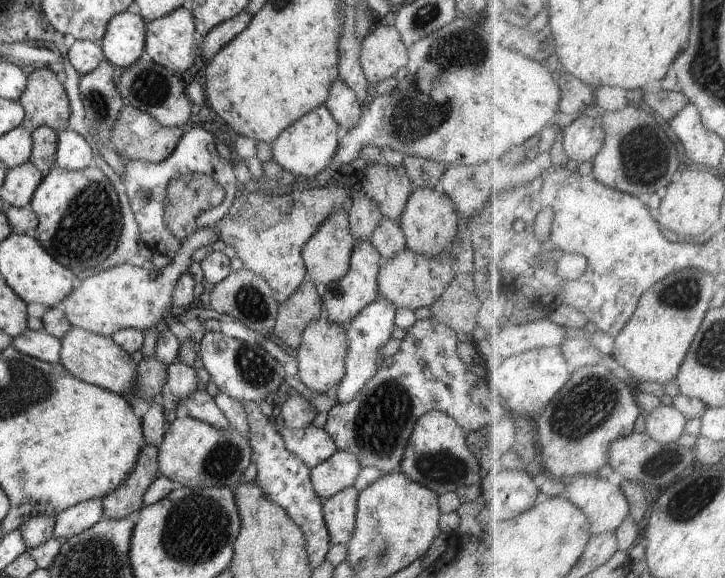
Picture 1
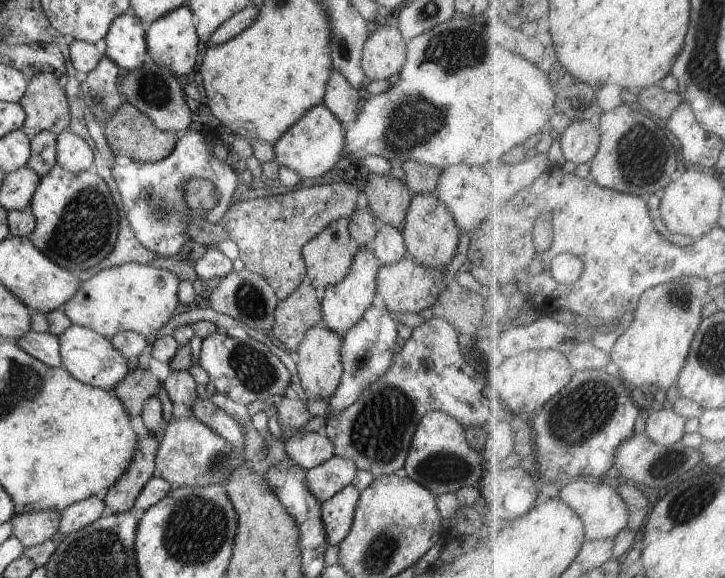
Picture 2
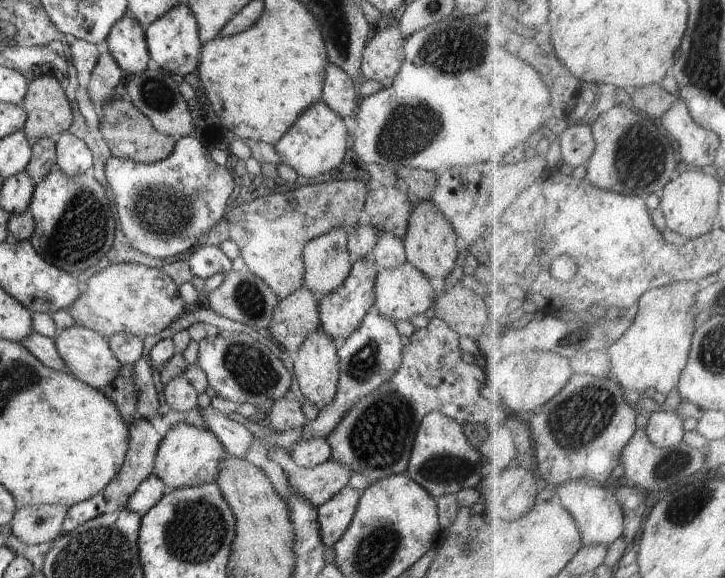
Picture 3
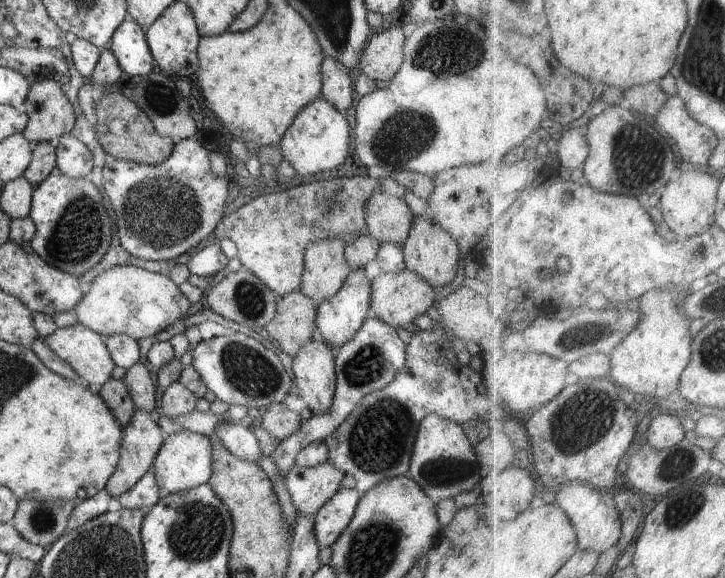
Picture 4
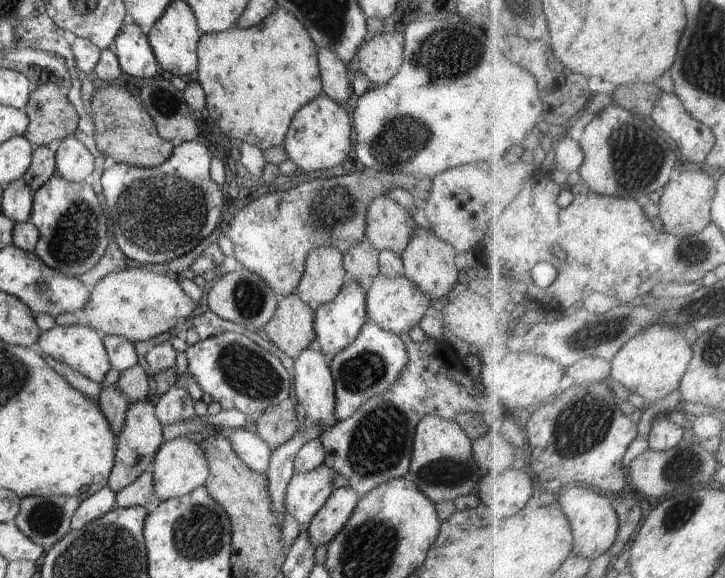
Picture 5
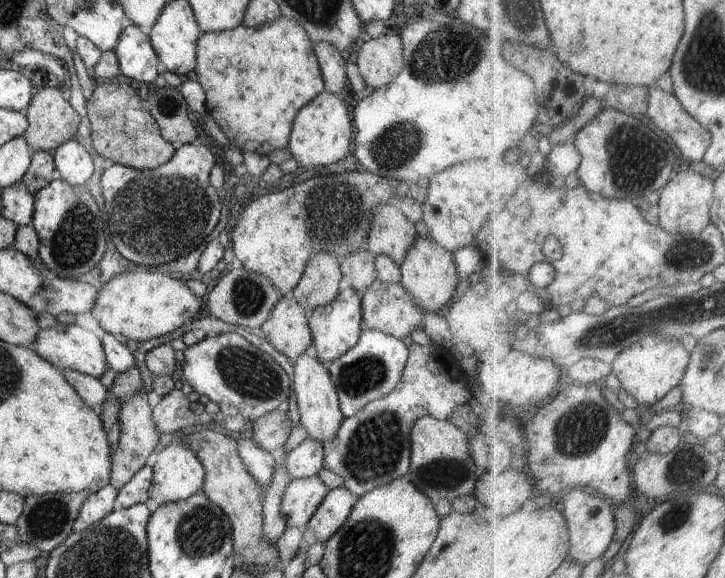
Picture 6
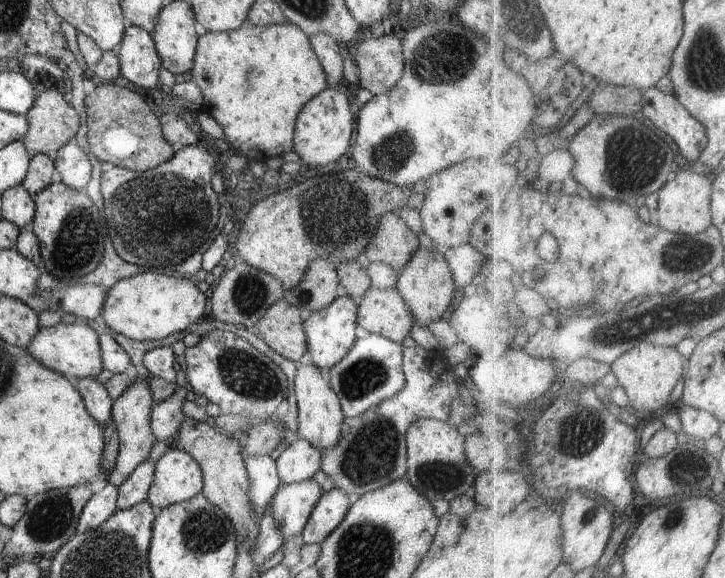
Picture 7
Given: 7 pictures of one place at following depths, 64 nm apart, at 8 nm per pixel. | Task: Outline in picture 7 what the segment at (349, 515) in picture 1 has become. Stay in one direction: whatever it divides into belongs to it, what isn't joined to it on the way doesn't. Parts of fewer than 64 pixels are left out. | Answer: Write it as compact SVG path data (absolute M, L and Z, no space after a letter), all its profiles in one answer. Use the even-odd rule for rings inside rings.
M334 487L328 492L324 491L302 529L305 545L323 543L340 526L352 503L352 498L343 490Z

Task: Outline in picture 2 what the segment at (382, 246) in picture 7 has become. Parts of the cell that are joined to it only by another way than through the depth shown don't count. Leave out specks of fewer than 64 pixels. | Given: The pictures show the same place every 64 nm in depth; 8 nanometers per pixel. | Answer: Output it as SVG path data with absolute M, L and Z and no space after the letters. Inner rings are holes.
M370 172L363 193L368 208L380 223L386 222L402 230L406 210L413 195L406 181L398 180L392 174Z

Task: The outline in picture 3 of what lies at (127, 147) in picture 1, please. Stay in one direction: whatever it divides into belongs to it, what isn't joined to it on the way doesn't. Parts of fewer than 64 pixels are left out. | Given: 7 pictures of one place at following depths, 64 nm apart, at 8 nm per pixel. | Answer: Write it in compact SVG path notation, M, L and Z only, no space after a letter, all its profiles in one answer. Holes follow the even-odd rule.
M119 95L108 99L103 106L99 132L110 148L112 157L124 157L137 163L155 163L170 156L175 145L174 137L158 132L154 125L126 97Z

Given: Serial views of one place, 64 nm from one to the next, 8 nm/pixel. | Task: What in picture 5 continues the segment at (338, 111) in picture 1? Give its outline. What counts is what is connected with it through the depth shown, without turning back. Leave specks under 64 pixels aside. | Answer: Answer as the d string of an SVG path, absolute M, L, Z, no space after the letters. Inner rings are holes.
M321 47L317 50L323 94L332 101L346 106L352 90L351 67L347 66L331 49Z

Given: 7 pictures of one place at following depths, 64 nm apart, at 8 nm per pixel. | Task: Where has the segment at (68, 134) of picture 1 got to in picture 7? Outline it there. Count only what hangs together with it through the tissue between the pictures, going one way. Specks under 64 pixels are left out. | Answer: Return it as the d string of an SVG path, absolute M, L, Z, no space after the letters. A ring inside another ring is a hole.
M74 141L66 144L53 157L62 183L73 190L84 190L91 179L92 164L78 144Z

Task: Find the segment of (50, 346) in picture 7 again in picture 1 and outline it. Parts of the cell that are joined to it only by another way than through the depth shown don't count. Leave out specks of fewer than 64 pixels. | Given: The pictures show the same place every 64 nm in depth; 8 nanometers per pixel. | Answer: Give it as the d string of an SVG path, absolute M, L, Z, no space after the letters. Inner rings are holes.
M70 327L66 336L60 340L60 363L62 363L72 376L106 388L120 396L128 396L134 392L134 384L138 380L138 364L134 361L131 353L118 346L111 337L105 337L80 327Z

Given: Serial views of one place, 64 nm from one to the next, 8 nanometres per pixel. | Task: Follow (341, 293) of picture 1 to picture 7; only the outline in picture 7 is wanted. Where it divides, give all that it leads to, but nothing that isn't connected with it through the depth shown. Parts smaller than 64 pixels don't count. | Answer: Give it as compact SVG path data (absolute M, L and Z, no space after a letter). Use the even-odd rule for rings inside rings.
M345 294L336 298L326 308L316 310L304 318L304 332L306 332L306 342L308 342L307 358L318 368L327 372L328 368L338 364L338 361L350 352L350 348L356 342L357 310L358 306L354 298Z

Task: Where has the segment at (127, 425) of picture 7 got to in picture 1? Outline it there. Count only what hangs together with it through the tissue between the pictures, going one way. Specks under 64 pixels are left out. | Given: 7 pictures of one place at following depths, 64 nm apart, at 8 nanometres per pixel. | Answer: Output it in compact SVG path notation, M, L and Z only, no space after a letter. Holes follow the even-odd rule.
M144 445L134 472L108 496L104 496L103 517L110 520L122 520L126 516L138 513L142 508L142 498L150 483L160 475L158 468L158 449L154 446Z

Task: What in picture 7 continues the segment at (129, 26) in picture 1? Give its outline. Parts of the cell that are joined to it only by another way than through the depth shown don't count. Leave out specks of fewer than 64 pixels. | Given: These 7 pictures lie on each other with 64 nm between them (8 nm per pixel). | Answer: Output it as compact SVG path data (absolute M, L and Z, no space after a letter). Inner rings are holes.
M130 26L125 29L122 43L116 48L121 75L143 88L146 92L160 84L161 57L157 54L155 41L145 29Z

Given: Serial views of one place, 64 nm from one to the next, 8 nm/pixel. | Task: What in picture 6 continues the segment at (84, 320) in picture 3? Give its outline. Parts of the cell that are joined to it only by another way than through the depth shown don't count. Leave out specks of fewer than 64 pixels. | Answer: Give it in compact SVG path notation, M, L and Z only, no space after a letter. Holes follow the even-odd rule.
M135 269L134 272L123 273L103 285L90 313L109 334L122 336L126 340L148 341L175 332L193 320L201 308L201 298L188 288L184 279Z

